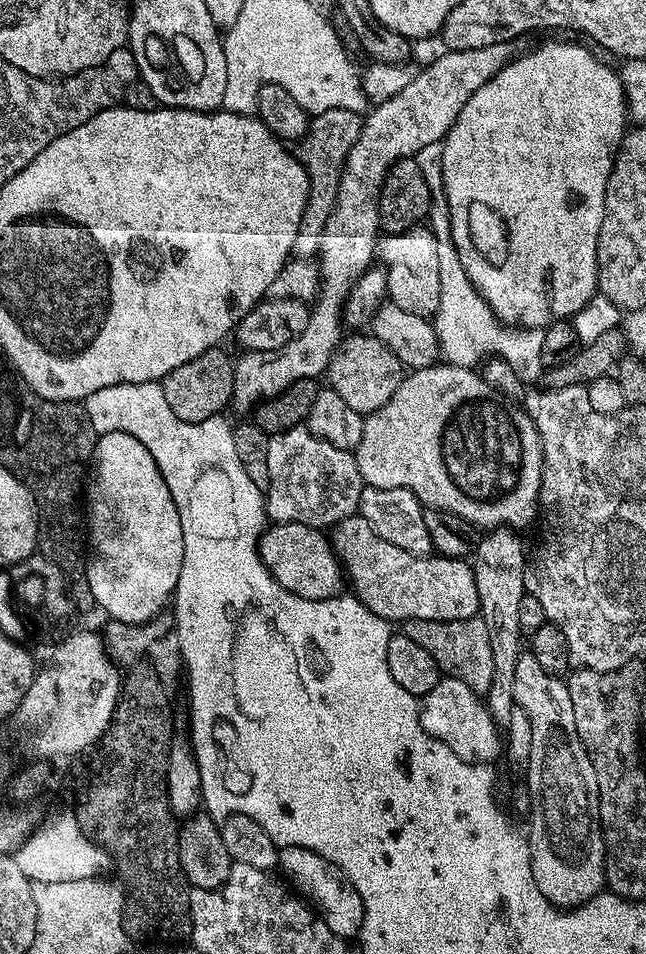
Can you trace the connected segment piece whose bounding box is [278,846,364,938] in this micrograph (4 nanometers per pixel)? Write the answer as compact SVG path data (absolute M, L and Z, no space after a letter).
M286 846L279 849L278 868L289 876L287 879L294 885L295 891L315 909L320 919L326 922L326 926L330 926L330 930L334 930L336 936L359 937L360 928L364 925L362 898L337 864L322 858L322 854L314 850L306 850L302 846Z

